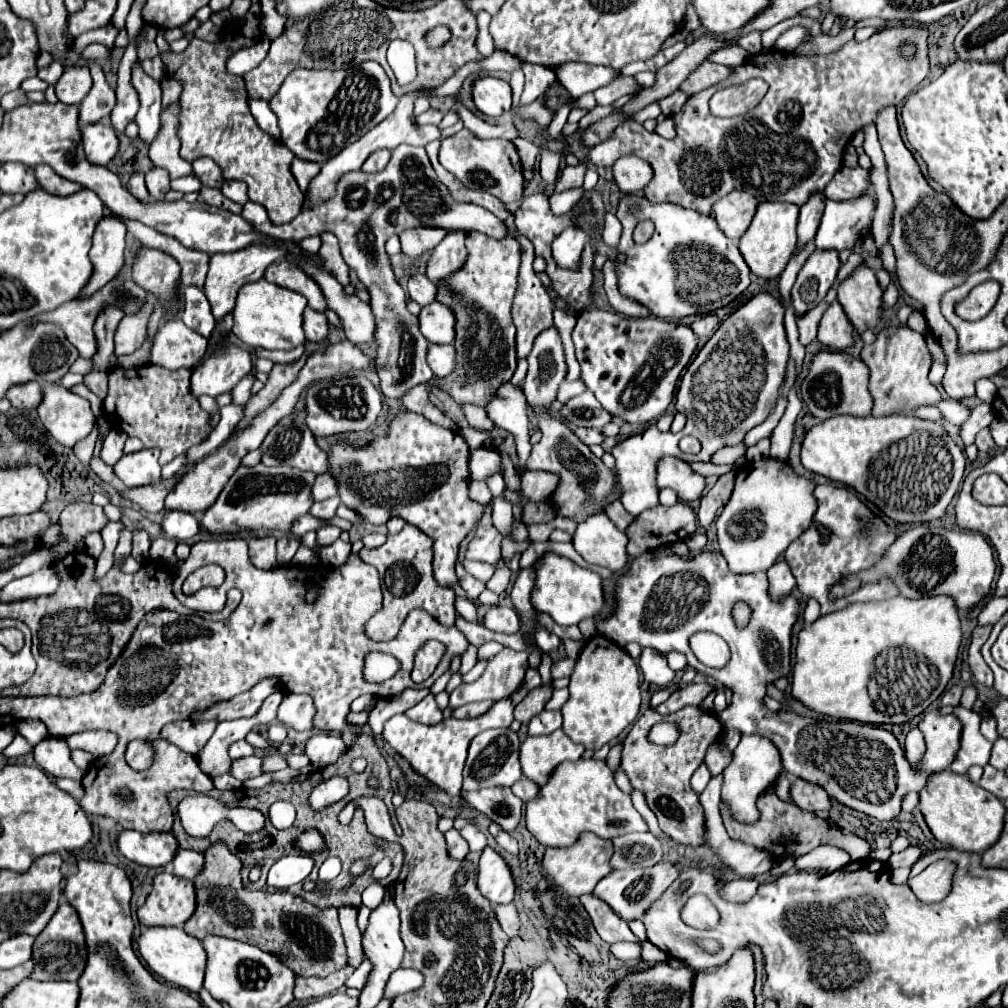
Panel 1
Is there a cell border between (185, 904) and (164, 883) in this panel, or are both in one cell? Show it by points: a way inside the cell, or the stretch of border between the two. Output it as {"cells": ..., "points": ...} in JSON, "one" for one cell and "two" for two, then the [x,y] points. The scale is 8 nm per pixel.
{"cells":"one","points":[[178,891]]}

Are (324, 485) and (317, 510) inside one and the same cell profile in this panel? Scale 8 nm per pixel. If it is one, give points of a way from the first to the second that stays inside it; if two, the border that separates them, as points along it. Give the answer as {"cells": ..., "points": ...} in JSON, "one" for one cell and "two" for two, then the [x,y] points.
{"cells":"two","points":[[314,503],[322,502],[323,500],[328,500],[332,497],[338,497]]}

